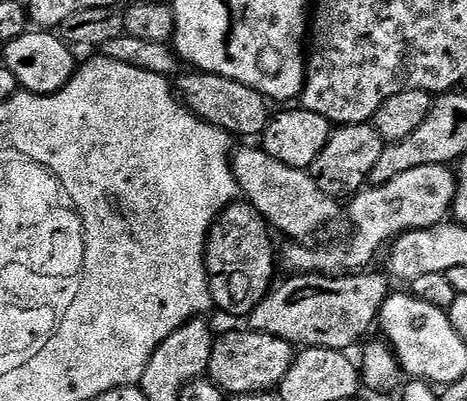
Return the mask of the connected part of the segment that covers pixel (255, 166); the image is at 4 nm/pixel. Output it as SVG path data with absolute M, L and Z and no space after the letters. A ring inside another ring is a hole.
M263 147L235 150L232 170L239 192L271 225L277 234L285 233L293 242L308 243L331 221L342 217L342 205L337 198L326 195L308 169L296 169L292 165L274 159ZM341 205L341 209L340 209Z

